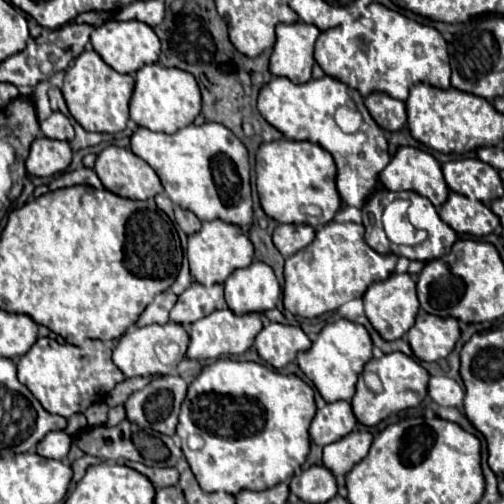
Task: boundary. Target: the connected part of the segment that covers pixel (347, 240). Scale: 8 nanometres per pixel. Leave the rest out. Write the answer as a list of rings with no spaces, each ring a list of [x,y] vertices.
[[[331,221],[317,229],[315,239],[287,257],[284,264],[283,305],[297,317],[317,317],[361,297],[365,289],[395,273],[397,255],[377,253],[363,241],[363,225]]]

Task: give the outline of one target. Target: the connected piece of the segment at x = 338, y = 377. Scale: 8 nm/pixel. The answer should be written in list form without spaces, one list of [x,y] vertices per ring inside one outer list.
[[[339,319],[321,329],[311,349],[301,351],[297,355],[297,363],[303,369],[303,373],[315,383],[321,397],[329,403],[333,401],[351,401],[355,395],[357,377],[361,375],[365,363],[373,359],[373,341],[369,331],[349,319]]]

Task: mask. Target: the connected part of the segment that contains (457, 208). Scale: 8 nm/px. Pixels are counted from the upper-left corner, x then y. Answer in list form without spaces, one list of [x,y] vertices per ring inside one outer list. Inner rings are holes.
[[[451,191],[445,205],[439,209],[441,219],[457,233],[483,237],[495,231],[499,217],[481,201],[471,201],[461,193]]]

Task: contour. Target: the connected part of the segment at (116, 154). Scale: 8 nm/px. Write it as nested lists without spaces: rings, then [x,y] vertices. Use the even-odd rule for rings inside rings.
[[[107,147],[97,155],[95,173],[105,189],[127,199],[151,199],[163,191],[157,173],[131,149]]]

